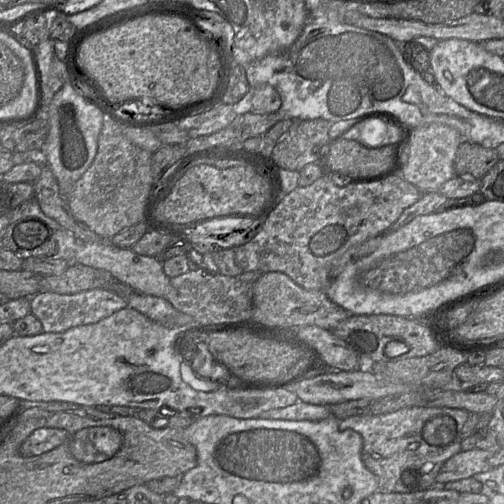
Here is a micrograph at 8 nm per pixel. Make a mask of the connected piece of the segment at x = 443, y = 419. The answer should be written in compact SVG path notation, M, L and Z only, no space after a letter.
M412 406L381 415L360 415L339 420L339 430L358 432L363 439L362 460L377 478L379 491L411 493L443 486L436 484L436 476L443 464L461 451L462 428L469 412L448 407Z

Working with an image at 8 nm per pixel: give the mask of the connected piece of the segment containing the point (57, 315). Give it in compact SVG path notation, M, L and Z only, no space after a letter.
M102 288L76 294L38 292L30 298L30 313L39 319L46 333L61 333L76 326L94 324L127 306L128 302L125 299Z

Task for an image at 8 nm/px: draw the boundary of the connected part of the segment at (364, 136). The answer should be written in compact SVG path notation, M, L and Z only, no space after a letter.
M374 115L368 116L353 125L344 134L344 138L374 148L406 140L411 135L409 129L403 125L385 121Z

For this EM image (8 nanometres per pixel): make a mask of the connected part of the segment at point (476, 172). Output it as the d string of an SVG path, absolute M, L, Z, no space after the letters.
M462 140L455 155L455 173L456 176L470 174L481 180L499 160L496 149Z

